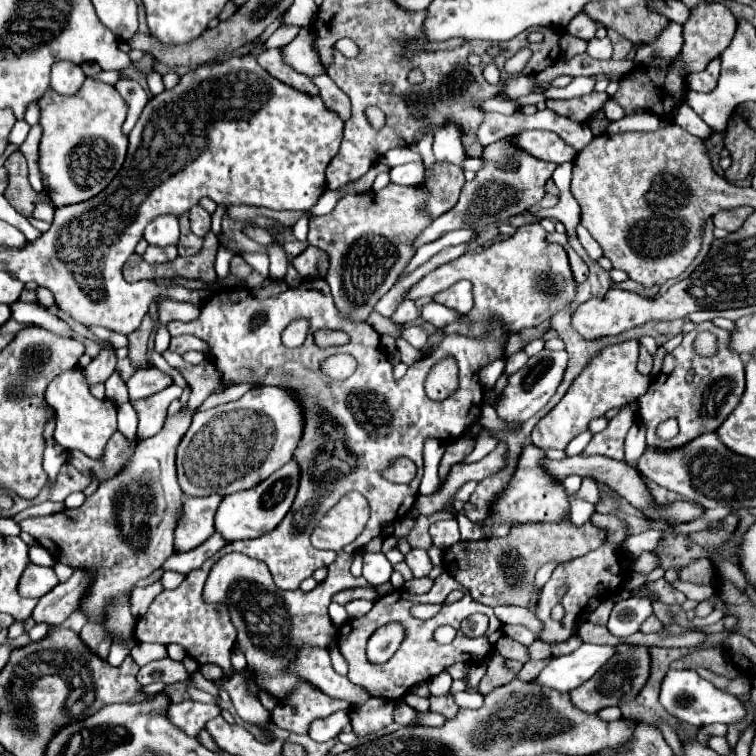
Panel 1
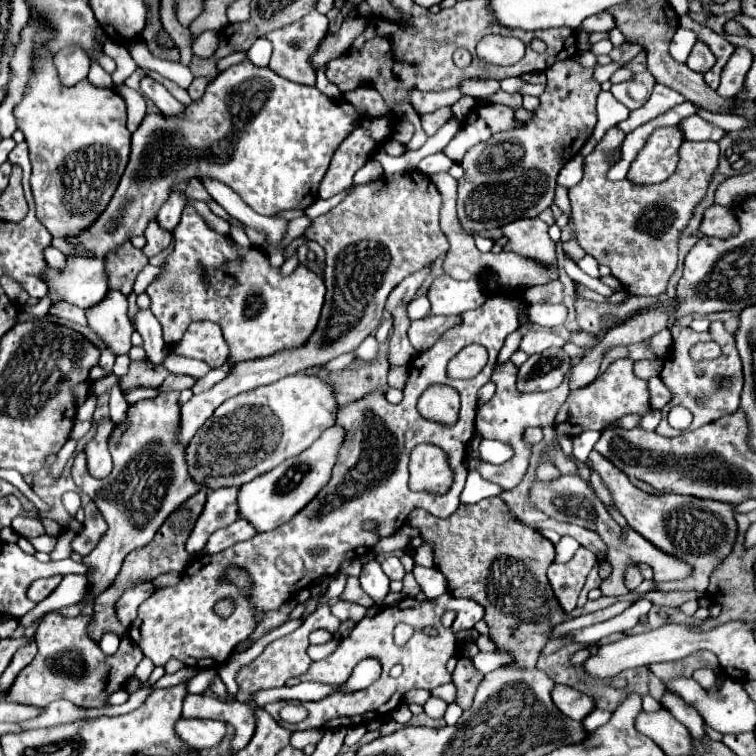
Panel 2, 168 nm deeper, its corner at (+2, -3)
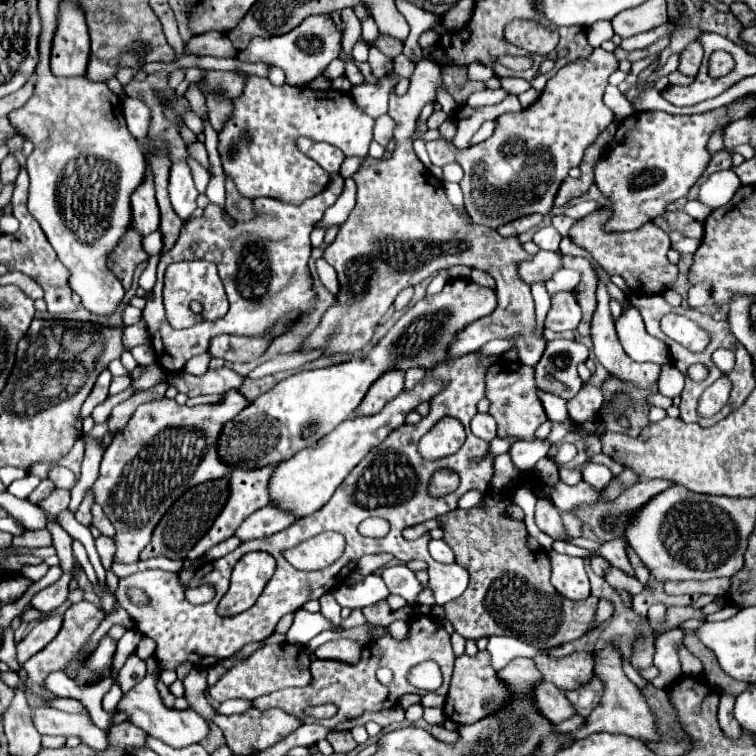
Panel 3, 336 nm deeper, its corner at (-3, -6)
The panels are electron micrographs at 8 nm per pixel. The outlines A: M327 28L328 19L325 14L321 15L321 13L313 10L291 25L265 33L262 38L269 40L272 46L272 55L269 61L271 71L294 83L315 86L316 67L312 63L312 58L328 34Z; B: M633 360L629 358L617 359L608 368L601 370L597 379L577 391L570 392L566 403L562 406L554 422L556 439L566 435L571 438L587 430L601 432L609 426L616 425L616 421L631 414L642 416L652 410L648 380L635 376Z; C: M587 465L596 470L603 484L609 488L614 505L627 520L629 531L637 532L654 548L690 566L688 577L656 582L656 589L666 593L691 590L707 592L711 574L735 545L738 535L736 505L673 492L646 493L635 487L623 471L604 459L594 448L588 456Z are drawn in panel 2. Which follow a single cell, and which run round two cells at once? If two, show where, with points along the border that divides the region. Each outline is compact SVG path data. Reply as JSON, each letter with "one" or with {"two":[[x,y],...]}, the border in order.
{"A":"one","B":"one","C":"one"}

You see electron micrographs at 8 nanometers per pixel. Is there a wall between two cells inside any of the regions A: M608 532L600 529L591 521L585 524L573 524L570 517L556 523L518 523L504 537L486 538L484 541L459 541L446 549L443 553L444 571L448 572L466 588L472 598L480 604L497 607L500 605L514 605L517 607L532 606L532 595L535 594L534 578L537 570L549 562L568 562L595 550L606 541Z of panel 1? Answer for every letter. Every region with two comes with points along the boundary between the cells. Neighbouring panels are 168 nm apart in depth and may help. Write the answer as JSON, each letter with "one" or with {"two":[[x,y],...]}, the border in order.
{"A":"one"}

